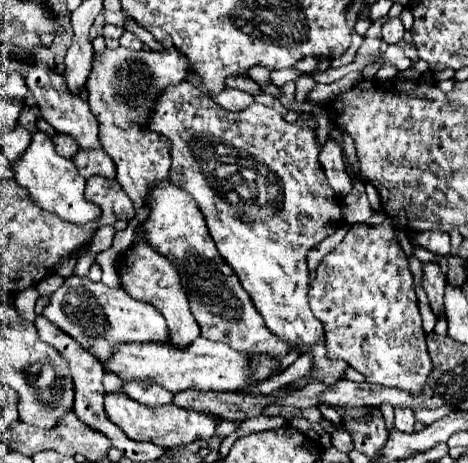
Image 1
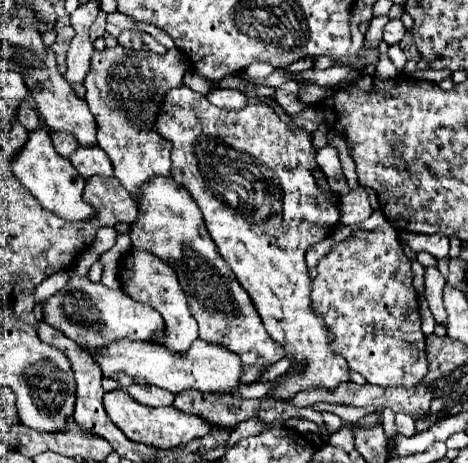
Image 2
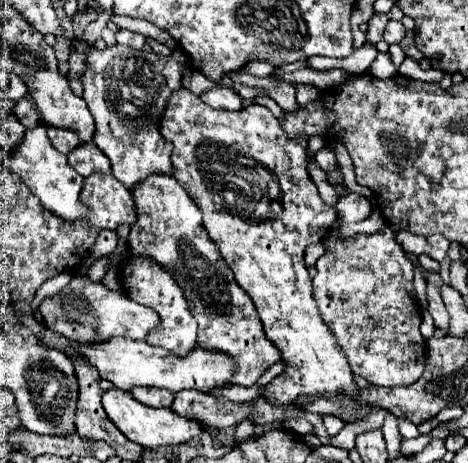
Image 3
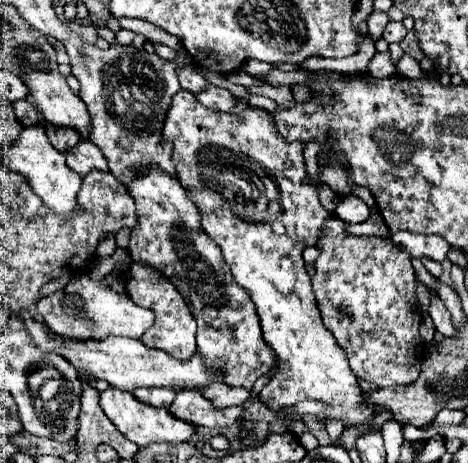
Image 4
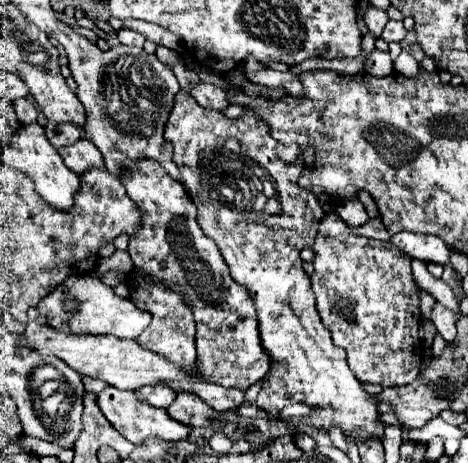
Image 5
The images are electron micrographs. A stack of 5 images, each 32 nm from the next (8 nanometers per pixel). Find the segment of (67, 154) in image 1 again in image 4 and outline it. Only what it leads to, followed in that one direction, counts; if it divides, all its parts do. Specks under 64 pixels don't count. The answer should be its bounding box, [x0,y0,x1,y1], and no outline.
[46,124,80,152]

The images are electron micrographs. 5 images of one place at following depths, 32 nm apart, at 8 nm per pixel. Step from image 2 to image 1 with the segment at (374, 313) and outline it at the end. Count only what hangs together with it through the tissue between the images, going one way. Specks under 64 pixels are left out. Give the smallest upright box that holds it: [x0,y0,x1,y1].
[308,224,432,396]

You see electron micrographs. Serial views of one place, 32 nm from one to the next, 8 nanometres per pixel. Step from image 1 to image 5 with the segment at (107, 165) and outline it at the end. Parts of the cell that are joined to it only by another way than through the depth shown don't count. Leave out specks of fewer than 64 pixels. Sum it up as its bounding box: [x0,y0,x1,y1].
[58,138,104,174]

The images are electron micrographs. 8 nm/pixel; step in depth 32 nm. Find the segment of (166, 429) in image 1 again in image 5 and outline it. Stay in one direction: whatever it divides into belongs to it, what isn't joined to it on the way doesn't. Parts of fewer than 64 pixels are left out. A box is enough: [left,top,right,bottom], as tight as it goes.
[98,388,192,444]

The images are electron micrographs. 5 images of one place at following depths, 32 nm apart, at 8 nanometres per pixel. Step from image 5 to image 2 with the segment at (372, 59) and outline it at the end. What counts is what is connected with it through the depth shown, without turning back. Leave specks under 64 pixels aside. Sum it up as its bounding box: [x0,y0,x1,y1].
[375,54,399,79]

